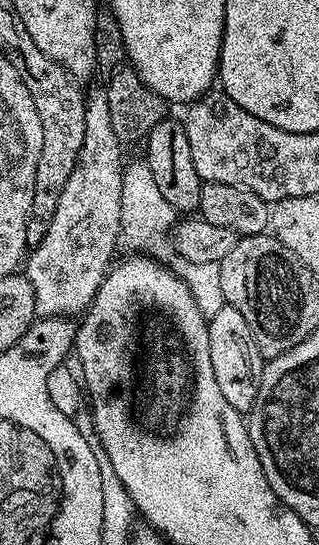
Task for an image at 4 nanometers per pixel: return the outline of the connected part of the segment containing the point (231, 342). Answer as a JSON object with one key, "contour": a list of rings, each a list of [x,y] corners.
{"contour":[[[225,305],[209,316],[207,328],[211,375],[217,377],[217,385],[229,407],[241,413],[250,412],[251,406],[257,401],[265,360],[257,349],[257,341],[245,322],[245,317],[241,317],[237,309]]]}

